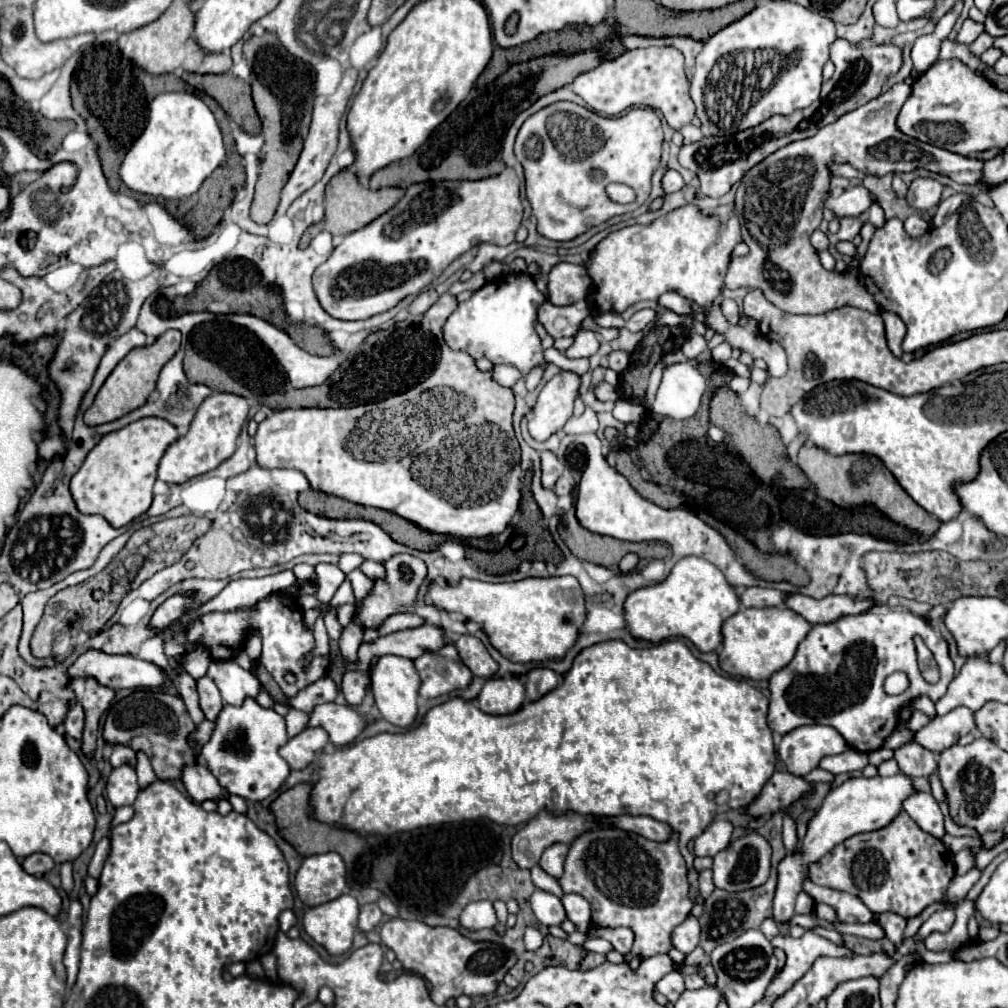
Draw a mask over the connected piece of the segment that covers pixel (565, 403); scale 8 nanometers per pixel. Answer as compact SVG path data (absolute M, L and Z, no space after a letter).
M561 372L545 384L537 404L531 410L533 420L529 420L527 424L533 440L543 442L565 426L565 422L573 414L573 400L577 396L577 388L579 376L573 372Z

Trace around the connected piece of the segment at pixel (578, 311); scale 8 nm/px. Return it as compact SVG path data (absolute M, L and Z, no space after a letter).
M579 300L573 306L559 308L553 304L543 304L539 308L539 322L545 326L547 334L553 338L575 336L581 322L591 316L591 308L587 300Z

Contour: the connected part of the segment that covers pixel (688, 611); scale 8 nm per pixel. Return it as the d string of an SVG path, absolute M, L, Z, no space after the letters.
M697 556L679 560L667 580L629 594L625 602L627 628L633 636L655 644L669 636L685 636L701 652L713 652L721 646L721 626L735 612L739 612L739 596L733 586L727 584L723 572Z

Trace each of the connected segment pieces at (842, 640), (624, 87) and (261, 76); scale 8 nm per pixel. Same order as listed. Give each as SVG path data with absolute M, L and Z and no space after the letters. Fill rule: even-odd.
M909 610L847 614L829 624L815 624L799 644L795 658L771 676L767 722L769 728L779 734L787 734L805 724L827 724L847 740L849 748L869 754L881 748L897 728L899 710L905 704L919 696L929 696L937 702L947 692L953 678L955 664L949 656L949 642L925 618ZM915 634L925 640L939 664L941 678L937 684L929 684L921 678L917 648L913 644ZM893 672L905 672L911 678L911 686L899 696L889 696L883 690L885 678ZM803 692L815 692L815 700L807 698Z
M675 48L631 50L611 62L601 62L595 70L579 74L571 90L581 96L587 106L605 116L617 116L631 106L661 110L671 128L681 130L695 116L695 104L689 96L689 82L683 70L683 54Z
M271 32L263 36L251 36L249 40L245 40L243 56L251 68L253 102L261 118L265 136L265 144L261 148L265 158L261 160L261 174L255 186L251 220L255 220L257 224L267 224L277 210L279 192L283 190L287 176L295 168L295 160L299 160L299 152L303 150L303 140L311 124L315 76L313 72L309 72L309 66L299 64Z

